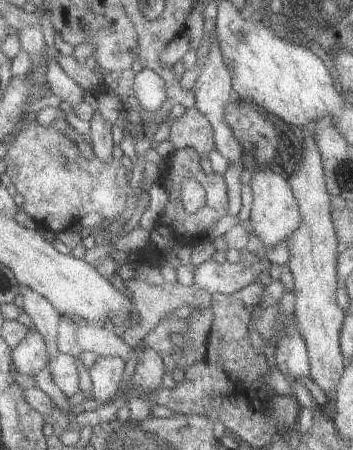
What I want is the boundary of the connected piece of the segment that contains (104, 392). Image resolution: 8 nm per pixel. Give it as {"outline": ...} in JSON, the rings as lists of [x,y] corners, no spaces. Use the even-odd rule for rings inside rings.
{"outline":[[[99,356],[91,370],[93,396],[97,399],[99,406],[114,401],[116,394],[121,392],[126,361],[120,356]]]}

